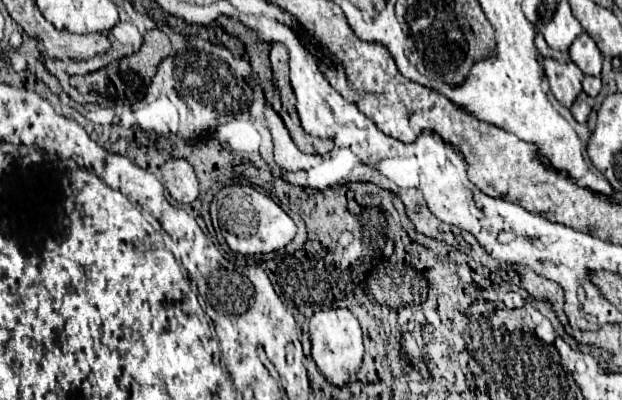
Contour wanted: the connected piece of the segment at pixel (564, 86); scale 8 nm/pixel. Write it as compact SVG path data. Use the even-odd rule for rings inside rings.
M542 58L544 72L550 80L550 90L556 96L556 100L570 108L576 96L582 92L582 72L576 64L558 64L554 58Z

